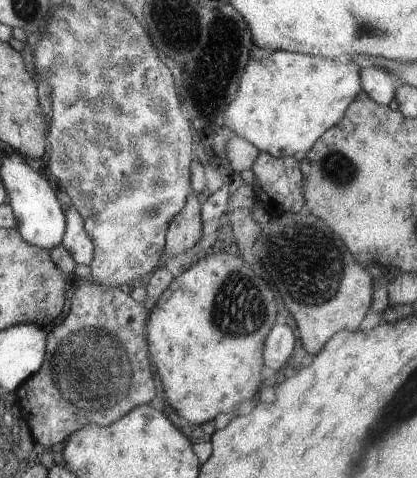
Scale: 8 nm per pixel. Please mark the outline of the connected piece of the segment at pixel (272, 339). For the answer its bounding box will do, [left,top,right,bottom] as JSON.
[265,325,295,373]

